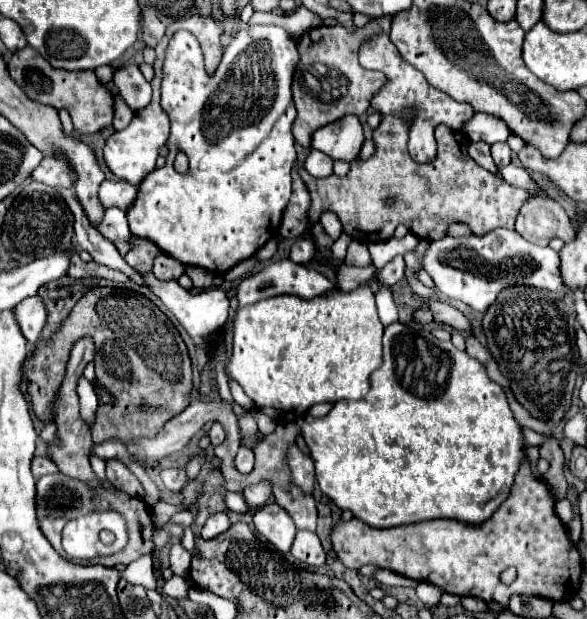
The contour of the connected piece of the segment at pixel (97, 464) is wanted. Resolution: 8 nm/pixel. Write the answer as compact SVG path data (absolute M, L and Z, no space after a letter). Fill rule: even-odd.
M93 455L90 456L90 464L97 475L97 478L102 482L103 486L107 490L113 490L115 487L111 484L111 482L107 479L105 475L105 467L106 467L106 461L99 459L97 456Z

